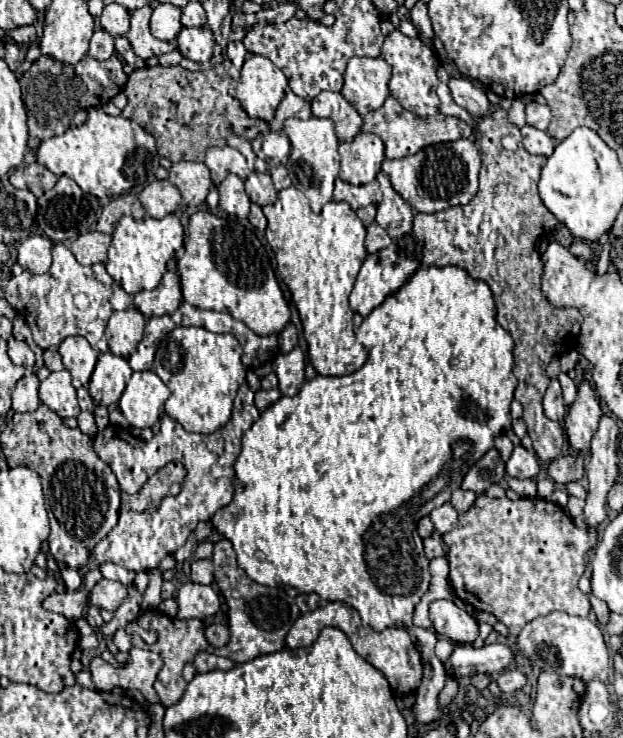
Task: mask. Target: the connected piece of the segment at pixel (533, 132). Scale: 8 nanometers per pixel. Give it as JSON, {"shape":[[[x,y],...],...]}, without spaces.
{"shape":[[[528,124],[524,128],[520,128],[520,132],[522,132],[522,144],[530,154],[550,156],[554,152],[554,140],[548,132],[542,132]]]}

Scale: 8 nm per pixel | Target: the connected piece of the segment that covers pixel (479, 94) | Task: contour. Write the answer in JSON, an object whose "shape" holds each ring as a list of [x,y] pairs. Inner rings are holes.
{"shape":[[[450,78],[448,80],[450,94],[458,106],[468,110],[472,118],[482,118],[490,112],[490,102],[482,90],[478,90],[468,78]]]}

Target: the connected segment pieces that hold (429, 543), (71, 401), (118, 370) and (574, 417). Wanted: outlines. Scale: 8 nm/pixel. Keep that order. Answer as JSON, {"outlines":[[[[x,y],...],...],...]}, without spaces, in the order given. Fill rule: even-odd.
{"outlines":[[[[426,538],[424,540],[424,552],[426,552],[426,558],[432,560],[436,556],[444,556],[444,550],[442,550],[442,544],[434,538]]],[[[50,372],[50,376],[40,382],[40,400],[54,410],[60,418],[78,416],[78,400],[76,400],[76,388],[70,382],[70,372]]],[[[104,352],[98,356],[96,368],[92,372],[92,378],[88,382],[88,392],[96,404],[112,406],[120,400],[126,376],[130,376],[132,370],[128,366],[126,358],[114,356],[112,352]]],[[[588,380],[578,386],[576,402],[570,406],[568,416],[564,418],[564,430],[568,434],[570,446],[582,454],[590,448],[590,440],[598,430],[598,420],[602,416],[598,396]]]]}

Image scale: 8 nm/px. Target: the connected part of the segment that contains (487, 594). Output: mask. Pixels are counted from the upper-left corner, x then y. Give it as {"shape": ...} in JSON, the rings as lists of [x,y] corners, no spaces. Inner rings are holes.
{"shape":[[[480,494],[476,498],[476,502],[464,512],[458,516],[458,526],[444,534],[444,542],[448,546],[448,552],[446,552],[446,558],[448,558],[448,566],[450,566],[450,586],[454,590],[454,594],[464,602],[464,604],[470,604],[474,610],[484,610],[484,612],[490,612],[494,614],[502,624],[506,624],[510,636],[518,636],[520,630],[524,628],[526,622],[538,618],[538,616],[546,616],[554,610],[562,610],[562,612],[568,612],[568,614],[576,614],[576,616],[588,616],[590,614],[590,600],[586,594],[582,594],[578,590],[578,580],[580,576],[584,574],[584,568],[586,568],[586,554],[588,550],[592,550],[598,542],[598,534],[596,534],[596,528],[590,528],[590,530],[584,530],[584,528],[578,528],[572,518],[554,502],[550,500],[544,500],[544,498],[520,498],[520,500],[510,500],[510,498],[490,498],[486,494]]]}

